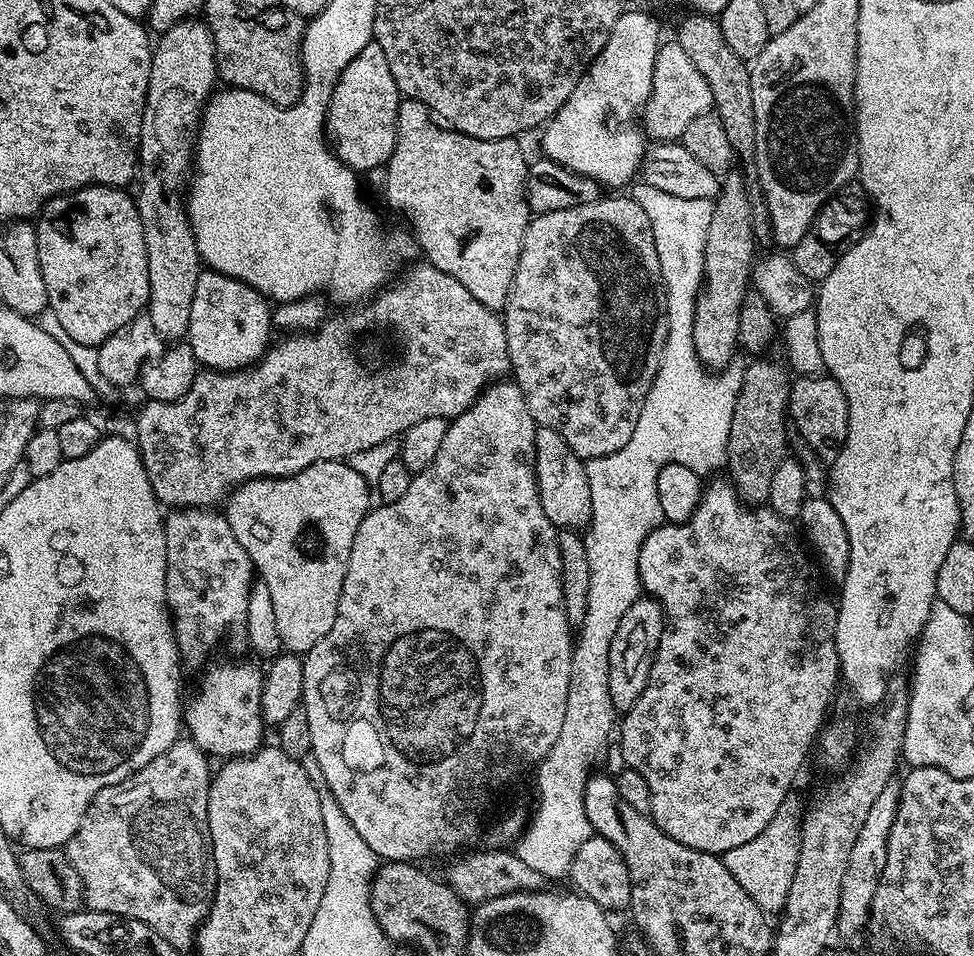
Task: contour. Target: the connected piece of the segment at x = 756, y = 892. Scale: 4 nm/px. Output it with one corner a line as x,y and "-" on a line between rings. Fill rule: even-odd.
789,794
782,806
778,806
778,814
770,818
770,826
762,830
758,838
750,838
746,846
734,846
734,850
722,853
726,870
738,878
738,886
754,898
756,905
766,914
779,914
784,911
786,894
790,890
790,882
794,882
794,870
798,866
800,853
800,800
796,794
-
796,811
797,816
796,816
-
773,912
773,913
772,913

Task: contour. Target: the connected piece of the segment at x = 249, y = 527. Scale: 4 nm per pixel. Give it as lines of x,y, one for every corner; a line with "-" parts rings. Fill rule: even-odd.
319,460
314,462
314,466
306,466
306,470
298,470
298,474
290,474
289,476
267,476
261,480
245,480
244,483
239,484
238,487
233,488
226,501
226,515
230,522
230,530
234,530
234,538
238,538
238,542
242,542
242,550
246,550
246,554
250,554
252,559
252,566
255,575
262,582
266,582
266,586
270,586
270,598
274,602
274,614
278,621
278,634
282,638
284,648
292,654
303,654
309,652
314,646
318,646
318,642
322,642
322,638
326,638
326,634
330,634
330,630
334,626
334,618
338,618
338,598
342,598
342,582
346,578
346,562
350,562
350,546
354,546
354,534
358,534
358,526
362,526
362,518
370,510
370,503
368,504
368,492
370,496
370,484
364,481
364,476
356,468
351,468
351,463
343,460

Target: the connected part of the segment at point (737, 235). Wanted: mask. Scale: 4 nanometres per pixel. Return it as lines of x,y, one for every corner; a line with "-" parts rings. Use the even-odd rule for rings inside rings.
733,170
721,179
720,193
716,195
710,214
710,231
706,234
706,258
704,259
704,287
696,300
694,314
694,350
700,363
709,370
725,368
737,355
740,339
738,338
738,310
742,298
750,291
752,265
757,259
758,241
750,218
750,194
748,184
739,171

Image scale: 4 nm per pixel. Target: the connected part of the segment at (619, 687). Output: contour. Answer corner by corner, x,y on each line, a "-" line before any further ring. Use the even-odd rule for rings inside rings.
641,596
626,610
613,641
610,642
610,702
617,713
629,712
646,690
653,660
664,629
664,609
655,597

